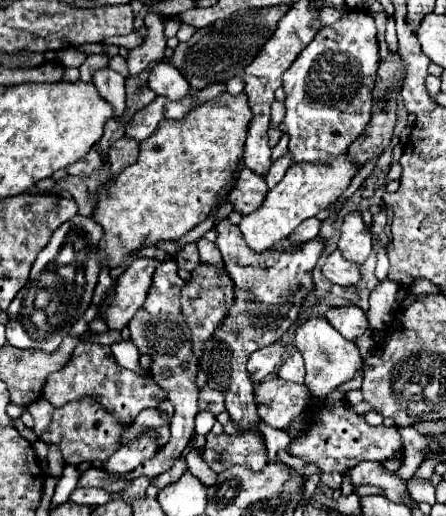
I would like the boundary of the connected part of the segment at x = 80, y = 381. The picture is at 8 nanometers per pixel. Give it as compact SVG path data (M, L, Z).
M80 341L70 361L64 365L64 369L48 375L44 393L42 393L42 397L50 401L54 407L62 407L68 401L80 399L84 395L98 397L98 401L108 411L114 411L120 421L130 421L144 407L156 407L162 399L166 399L166 393L158 389L152 375L140 375L140 373L122 369L110 351L110 345L100 345L100 343L90 343L90 341Z

